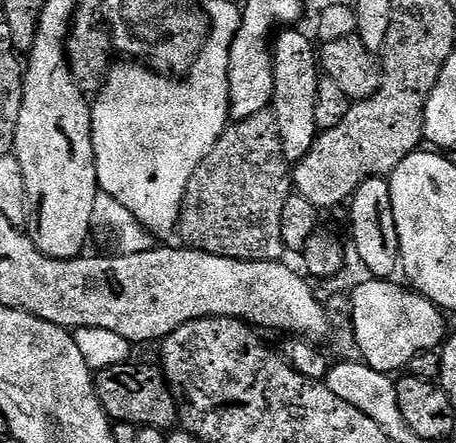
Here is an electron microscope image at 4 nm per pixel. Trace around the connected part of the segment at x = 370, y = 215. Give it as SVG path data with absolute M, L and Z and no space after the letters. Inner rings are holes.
M370 178L357 188L357 192L349 199L351 206L351 238L355 241L355 254L359 262L368 270L375 280L391 280L401 270L399 256L399 237L397 236L397 220L393 220L393 196L391 183L387 178Z

